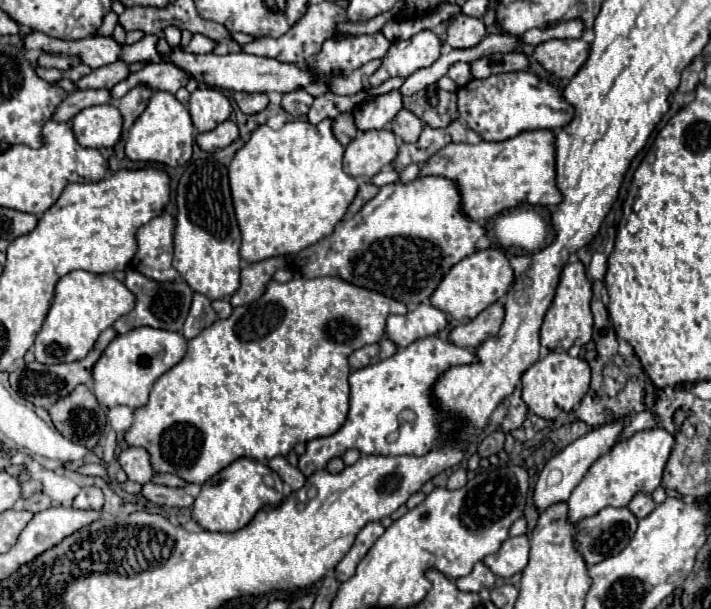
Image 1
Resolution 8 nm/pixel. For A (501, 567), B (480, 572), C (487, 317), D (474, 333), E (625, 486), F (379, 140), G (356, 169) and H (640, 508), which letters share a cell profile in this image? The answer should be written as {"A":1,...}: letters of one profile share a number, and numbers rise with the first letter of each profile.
{"A":1,"B":2,"C":3,"D":3,"E":4,"F":5,"G":5,"H":6}

